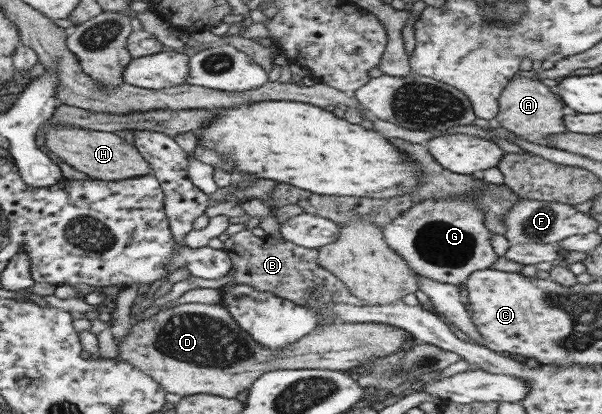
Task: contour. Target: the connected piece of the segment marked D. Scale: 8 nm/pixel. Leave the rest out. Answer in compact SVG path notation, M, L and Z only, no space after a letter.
M184 303L134 322L118 346L118 359L156 379L167 393L181 397L197 393L237 397L269 371L316 368L354 373L373 357L391 356L407 341L417 343L410 331L395 325L336 322L329 327L317 326L311 334L288 347L269 349L257 343L221 303Z

